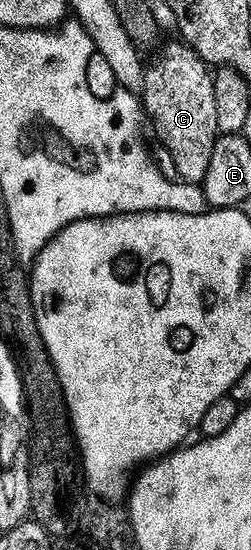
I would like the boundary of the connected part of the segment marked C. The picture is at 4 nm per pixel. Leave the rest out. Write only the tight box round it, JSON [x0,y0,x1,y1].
[141,44,221,186]

